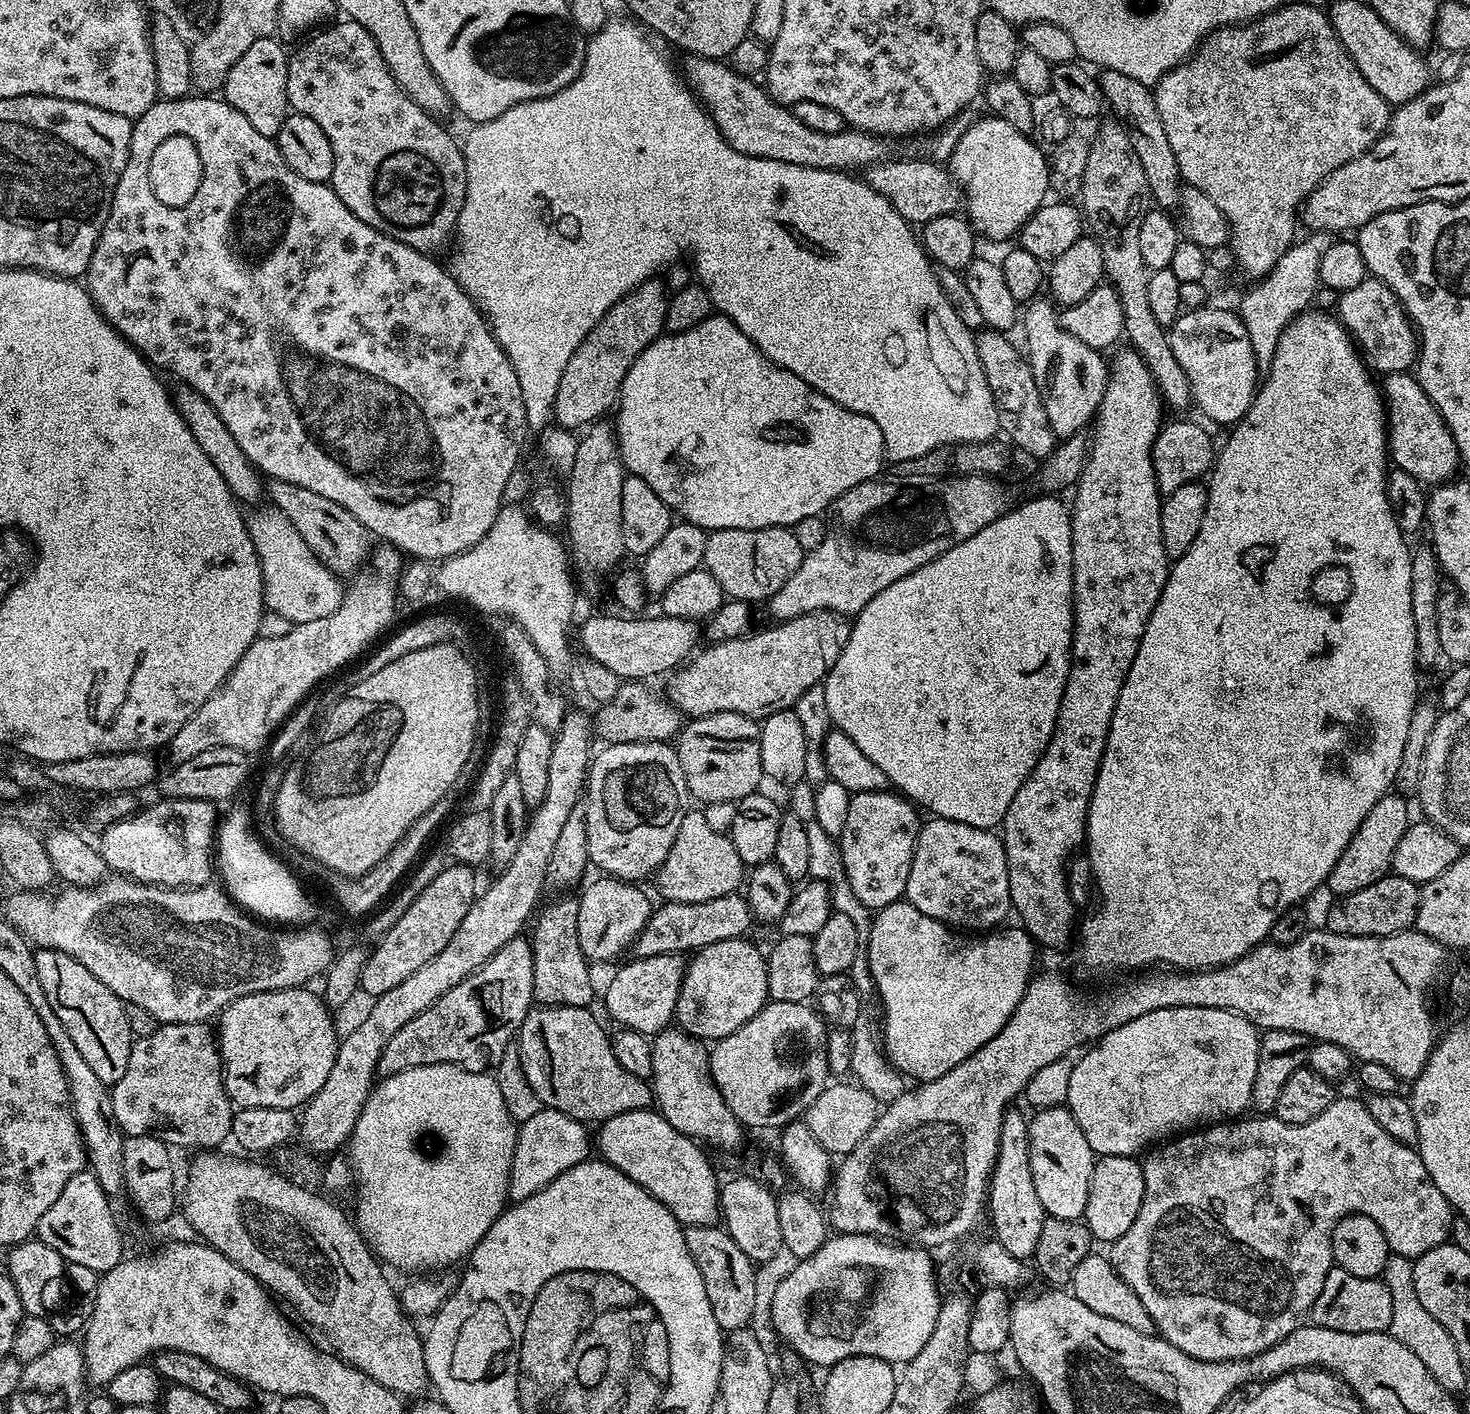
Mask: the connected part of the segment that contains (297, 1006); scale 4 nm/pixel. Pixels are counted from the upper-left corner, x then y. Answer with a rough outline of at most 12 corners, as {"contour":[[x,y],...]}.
{"contour":[[307,987],[219,1013],[237,1109],[307,1104],[330,1078],[333,1013]]}

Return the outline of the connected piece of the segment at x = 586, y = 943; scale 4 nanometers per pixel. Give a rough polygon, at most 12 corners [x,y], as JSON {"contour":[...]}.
{"contour":[[585,883],[578,942],[590,962],[629,951],[654,911],[639,883]]}

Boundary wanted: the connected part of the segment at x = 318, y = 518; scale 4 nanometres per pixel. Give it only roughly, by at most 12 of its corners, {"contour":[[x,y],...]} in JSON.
{"contour":[[267,477],[266,496],[339,578],[370,556],[370,534],[338,502]]}

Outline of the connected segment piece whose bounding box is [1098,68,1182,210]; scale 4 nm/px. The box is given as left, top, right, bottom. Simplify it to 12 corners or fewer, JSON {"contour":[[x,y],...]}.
{"contour":[[1109,68],[1098,79],[1128,129],[1153,201],[1175,209],[1182,191],[1153,89]]}

